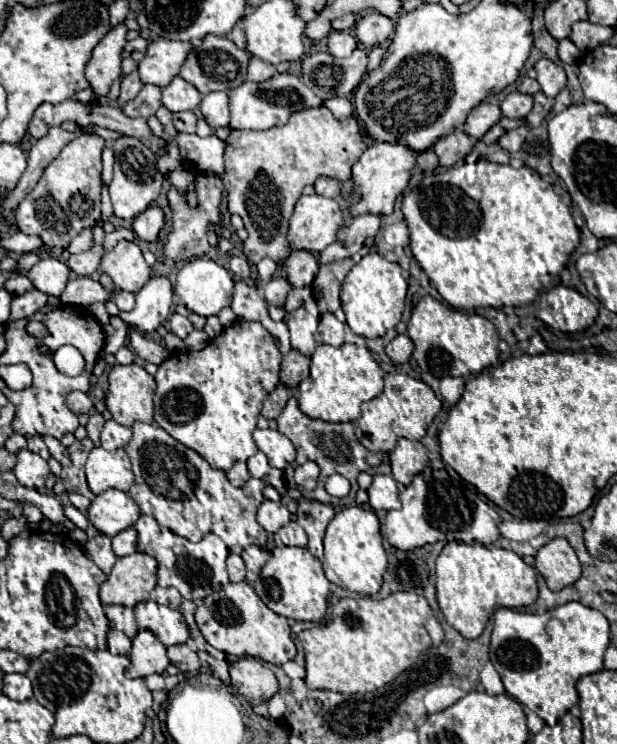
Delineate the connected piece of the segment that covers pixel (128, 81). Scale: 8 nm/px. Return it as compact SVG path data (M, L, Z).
M132 71L130 75L126 75L122 79L122 89L120 89L120 95L118 95L118 107L124 107L132 97L136 97L136 93L142 89L142 81L138 77L138 71Z

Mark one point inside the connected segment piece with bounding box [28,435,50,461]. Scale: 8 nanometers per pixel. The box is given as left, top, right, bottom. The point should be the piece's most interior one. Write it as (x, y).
(35, 444)

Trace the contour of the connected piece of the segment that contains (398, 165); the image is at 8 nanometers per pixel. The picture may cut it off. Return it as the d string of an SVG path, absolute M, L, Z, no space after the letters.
M374 143L370 145L362 157L352 167L352 181L354 181L354 195L358 195L358 201L348 205L346 211L352 217L374 213L374 215L390 215L394 209L396 197L408 187L410 173L414 171L418 153L408 149L406 145L390 145L390 143Z

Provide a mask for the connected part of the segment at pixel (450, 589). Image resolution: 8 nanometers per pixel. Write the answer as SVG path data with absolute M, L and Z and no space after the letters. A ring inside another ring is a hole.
M450 541L436 559L436 599L448 625L462 637L476 639L498 607L528 607L538 597L536 571L514 551Z

